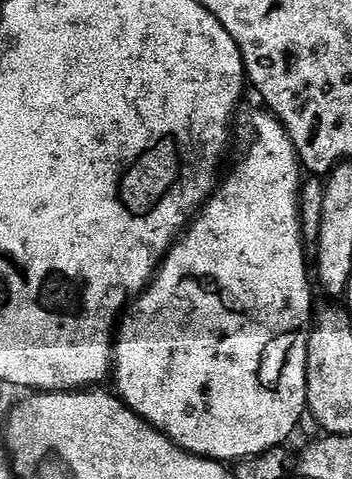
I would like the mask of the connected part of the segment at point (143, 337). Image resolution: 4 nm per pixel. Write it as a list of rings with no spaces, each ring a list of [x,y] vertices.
[[[261,111],[252,121],[252,129],[256,138],[245,151],[244,158],[225,175],[224,182],[222,177],[213,188],[208,200],[203,202],[204,214],[193,225],[191,222],[164,254],[164,260],[148,282],[147,289],[131,302],[132,313],[125,312],[119,318],[114,333],[114,389],[120,400],[149,425],[166,434],[179,449],[185,449],[195,457],[207,457],[209,461],[221,463],[237,463],[245,457],[256,457],[283,446],[284,440],[295,431],[300,416],[305,416],[308,408],[308,336],[312,334],[314,324],[314,281],[310,276],[309,254],[308,257],[304,254],[306,244],[300,211],[302,166],[290,135],[271,113]]]

